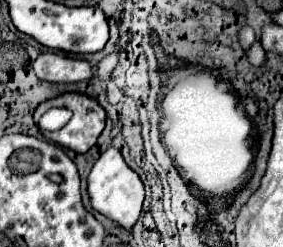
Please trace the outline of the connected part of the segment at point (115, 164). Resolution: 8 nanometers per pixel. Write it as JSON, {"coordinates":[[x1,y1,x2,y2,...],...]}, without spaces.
{"coordinates":[[109,147,93,165,89,177,87,177,87,193,91,199,91,207,109,217,111,221,119,223,125,229,133,229,133,225,137,223,137,219,141,217,141,207,143,207,143,183,139,179,139,175,127,167,127,163,123,161,119,149]]}

